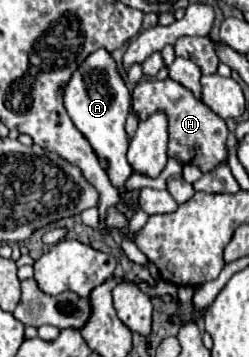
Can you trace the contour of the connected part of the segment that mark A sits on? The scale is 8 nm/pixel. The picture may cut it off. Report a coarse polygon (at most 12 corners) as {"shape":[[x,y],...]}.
{"shape":[[109,52],[65,86],[65,108],[133,208],[131,94]]}

